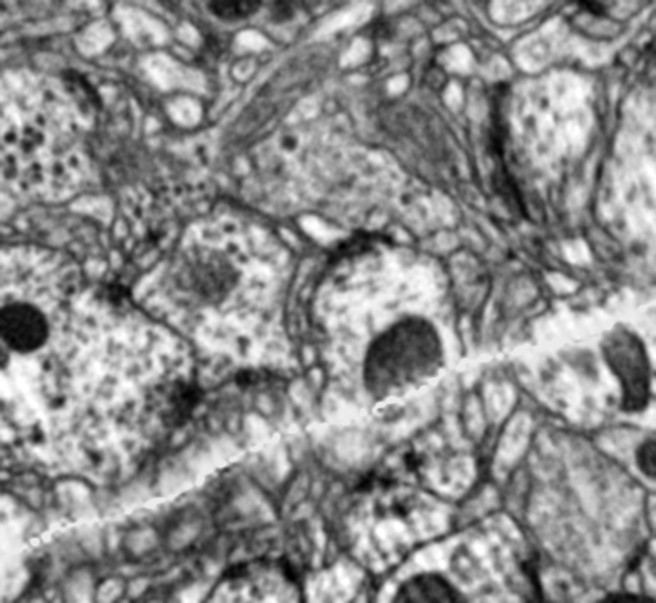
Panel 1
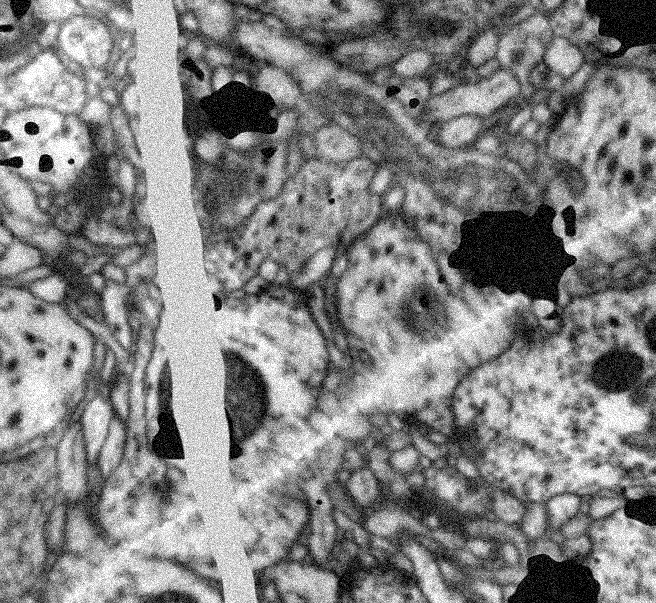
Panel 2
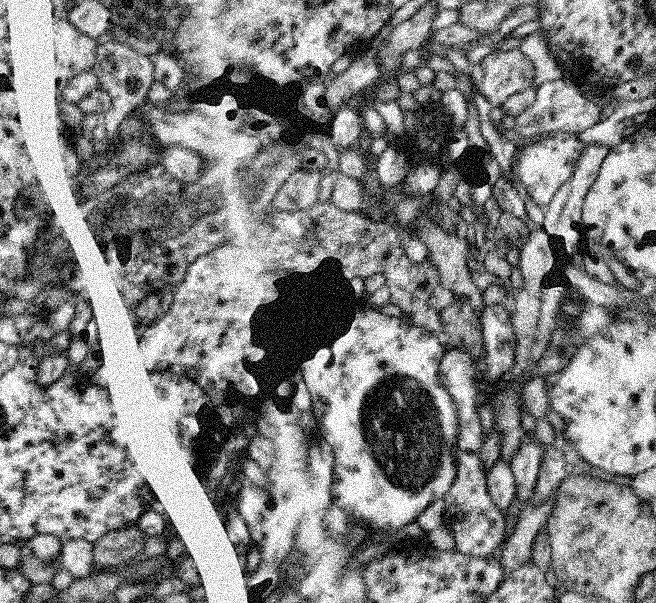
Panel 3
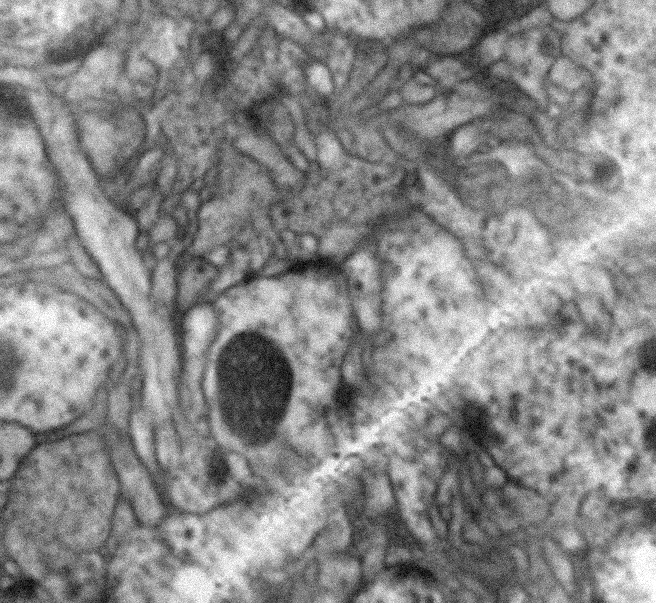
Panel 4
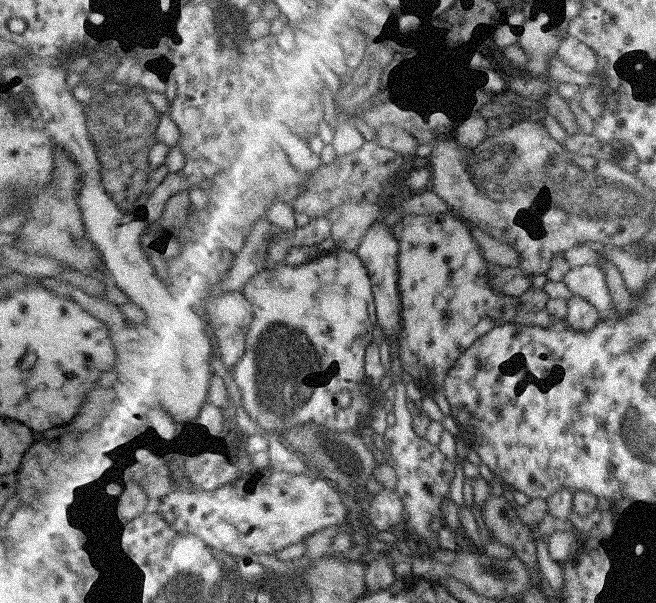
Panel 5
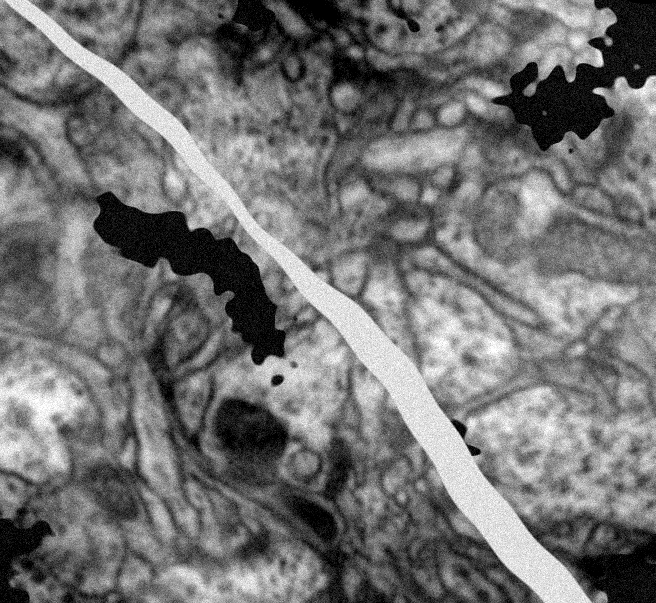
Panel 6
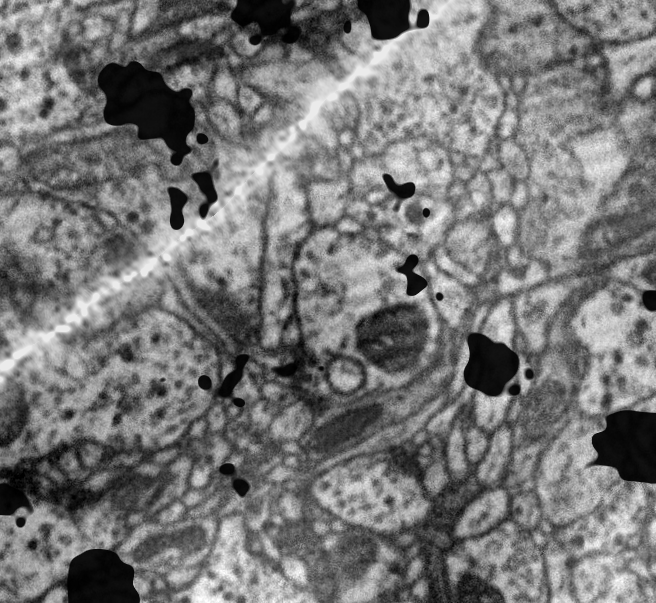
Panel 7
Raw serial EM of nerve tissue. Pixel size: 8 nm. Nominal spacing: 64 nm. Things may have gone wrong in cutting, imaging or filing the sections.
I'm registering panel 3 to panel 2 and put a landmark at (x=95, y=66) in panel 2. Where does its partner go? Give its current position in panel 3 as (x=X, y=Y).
(x=499, y=97)

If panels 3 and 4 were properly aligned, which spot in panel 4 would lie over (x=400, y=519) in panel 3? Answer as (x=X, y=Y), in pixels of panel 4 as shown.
(x=269, y=473)

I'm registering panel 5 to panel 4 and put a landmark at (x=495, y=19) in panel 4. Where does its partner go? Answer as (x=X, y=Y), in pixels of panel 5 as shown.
(x=503, y=5)

